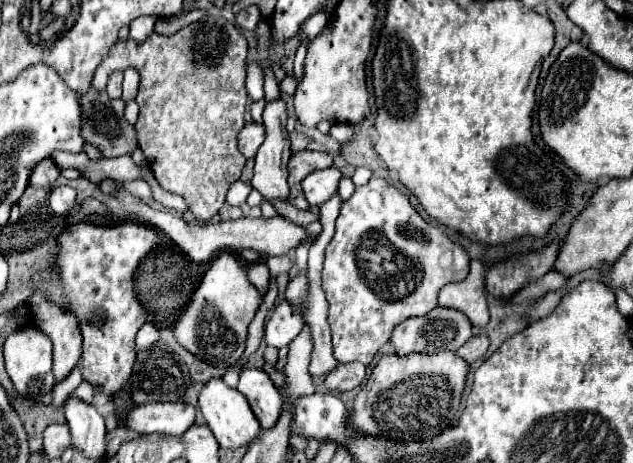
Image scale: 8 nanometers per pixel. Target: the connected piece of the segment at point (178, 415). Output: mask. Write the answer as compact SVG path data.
M149 403L135 405L125 417L125 427L135 433L183 435L193 421L195 407L187 403Z

